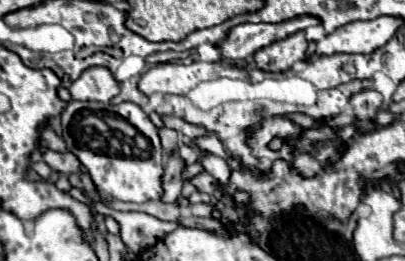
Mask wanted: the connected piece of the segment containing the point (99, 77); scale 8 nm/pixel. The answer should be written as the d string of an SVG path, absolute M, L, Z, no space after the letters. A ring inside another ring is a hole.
M89 67L69 87L69 93L77 101L101 101L107 103L119 93L119 81L107 67Z

